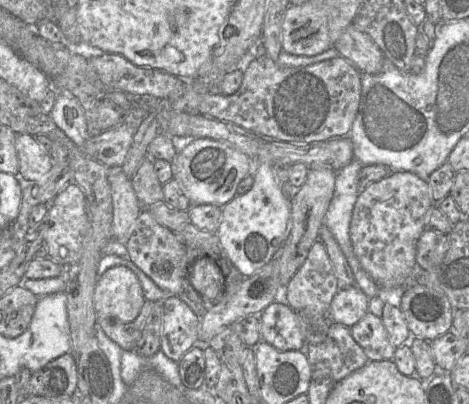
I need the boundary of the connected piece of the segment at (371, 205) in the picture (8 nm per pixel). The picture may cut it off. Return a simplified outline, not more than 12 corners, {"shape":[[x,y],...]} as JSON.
{"shape":[[399,171],[360,192],[353,251],[381,290],[404,288],[435,204]]}

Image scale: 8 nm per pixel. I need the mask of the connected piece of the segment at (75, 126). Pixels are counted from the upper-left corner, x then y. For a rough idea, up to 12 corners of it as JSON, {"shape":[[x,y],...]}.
{"shape":[[57,94],[50,117],[77,147],[88,138],[84,110]]}

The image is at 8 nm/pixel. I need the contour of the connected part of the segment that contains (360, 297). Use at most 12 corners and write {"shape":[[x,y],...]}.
{"shape":[[355,284],[341,287],[330,304],[331,322],[351,328],[368,312]]}

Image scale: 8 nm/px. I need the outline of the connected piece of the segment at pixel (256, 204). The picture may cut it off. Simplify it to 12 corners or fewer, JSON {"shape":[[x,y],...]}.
{"shape":[[272,165],[222,208],[220,244],[249,277],[283,246],[290,201]]}

